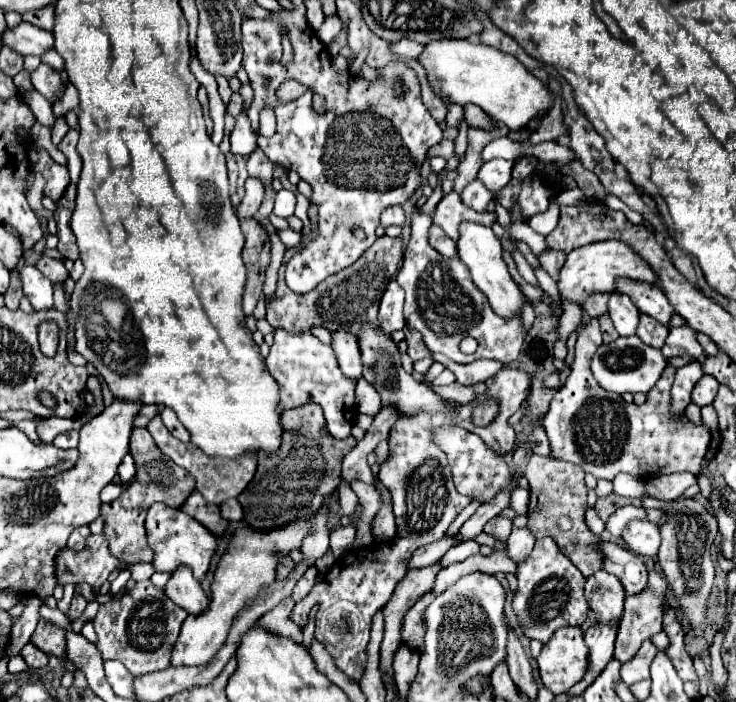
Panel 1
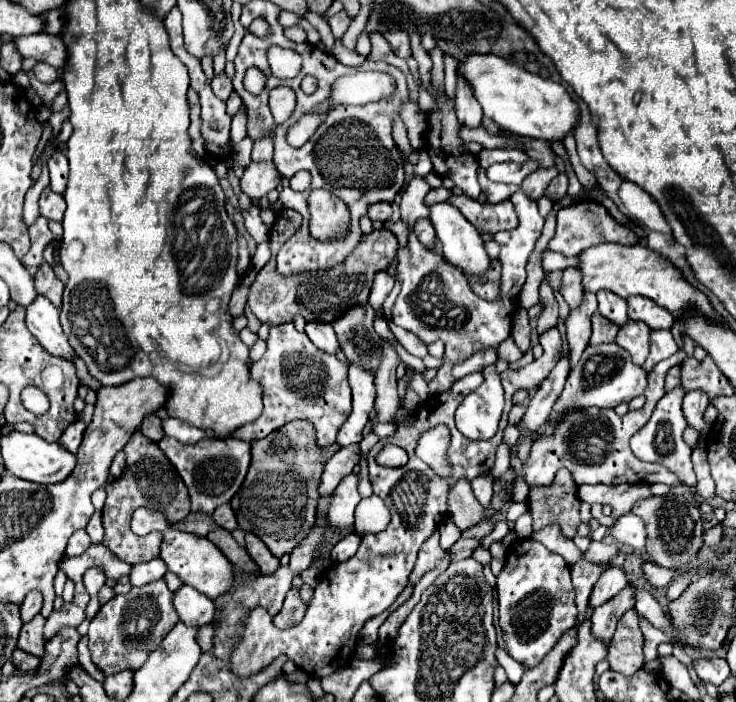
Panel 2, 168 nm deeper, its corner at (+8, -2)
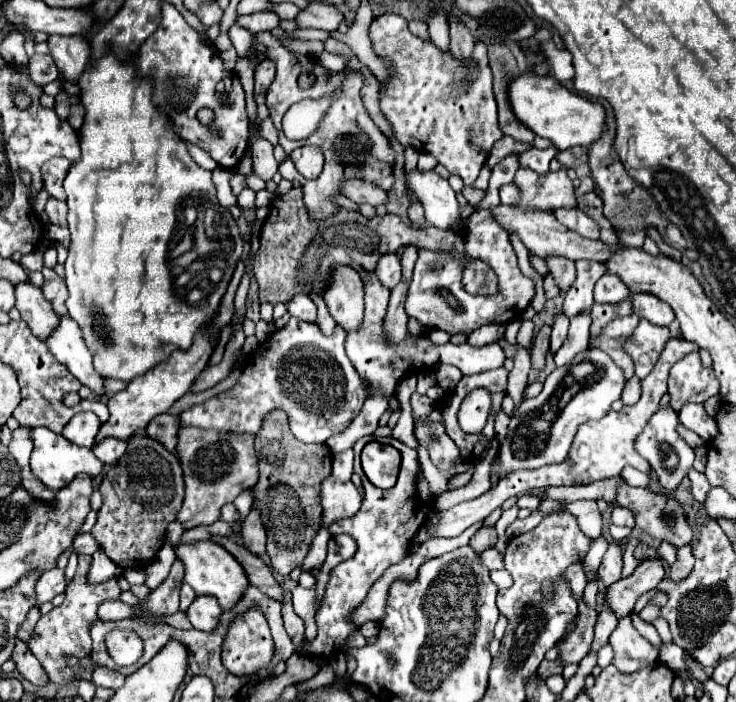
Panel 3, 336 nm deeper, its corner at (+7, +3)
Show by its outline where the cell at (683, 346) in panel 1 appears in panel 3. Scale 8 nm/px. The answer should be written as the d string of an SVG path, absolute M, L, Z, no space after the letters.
M641 319L637 331L629 337L629 343L627 343L627 349L635 361L635 375L639 379L649 375L649 371L657 363L669 339L671 339L671 333L667 327L659 327Z

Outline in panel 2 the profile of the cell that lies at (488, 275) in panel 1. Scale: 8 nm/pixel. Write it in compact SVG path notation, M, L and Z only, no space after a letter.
M436 202L430 206L430 222L436 238L442 244L444 258L468 274L482 274L488 270L490 260L484 250L480 232L462 216L462 212L448 204Z

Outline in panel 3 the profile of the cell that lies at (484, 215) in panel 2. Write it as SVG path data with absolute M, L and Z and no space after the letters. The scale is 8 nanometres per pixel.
M497 205L491 209L493 219L509 233L517 233L517 237L525 243L525 247L537 255L537 257L567 257L571 261L579 259L593 259L593 261L605 261L605 245L601 241L591 243L589 239L581 239L577 233L563 227L553 213L549 211L537 211L537 209L519 209L515 205Z

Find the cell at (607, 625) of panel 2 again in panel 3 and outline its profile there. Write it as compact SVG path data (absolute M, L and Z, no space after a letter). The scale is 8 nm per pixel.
M659 559L641 561L637 565L637 569L633 571L633 575L613 583L605 591L605 601L607 601L609 609L619 619L629 615L633 611L633 605L635 605L637 597L643 595L645 591L657 587L659 581L663 579L663 575L665 575L665 571L663 571L663 563Z

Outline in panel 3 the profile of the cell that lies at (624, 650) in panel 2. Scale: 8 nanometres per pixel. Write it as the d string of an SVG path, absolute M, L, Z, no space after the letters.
M629 615L619 619L619 625L613 631L609 643L615 651L613 665L621 673L635 673L655 663L659 657L657 649L645 637L641 637L639 631L633 627L633 621Z

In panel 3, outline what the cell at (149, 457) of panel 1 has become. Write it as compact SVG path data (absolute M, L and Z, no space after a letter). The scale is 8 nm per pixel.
M131 435L125 455L107 471L99 491L103 495L103 505L91 529L93 537L121 569L143 569L165 543L167 523L175 521L183 505L185 483L179 459L155 439Z

